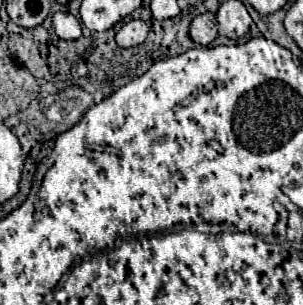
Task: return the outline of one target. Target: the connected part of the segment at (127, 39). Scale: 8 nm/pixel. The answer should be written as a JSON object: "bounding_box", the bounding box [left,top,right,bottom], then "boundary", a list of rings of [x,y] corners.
{"bounding_box":[116,19,148,47],"boundary":[[[132,19],[118,29],[116,43],[120,47],[136,47],[146,41],[146,35],[148,35],[148,25],[142,19]]]}

